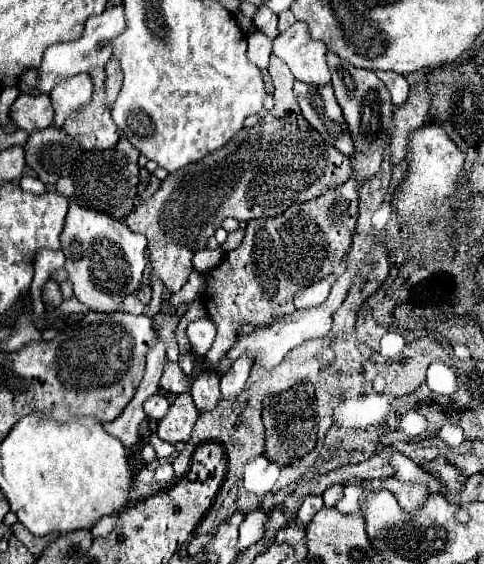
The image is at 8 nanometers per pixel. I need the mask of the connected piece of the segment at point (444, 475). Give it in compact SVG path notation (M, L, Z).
M436 459L434 463L430 463L430 469L438 473L438 481L442 481L448 491L458 491L466 483L466 477L462 477L456 467L448 465L444 459Z

